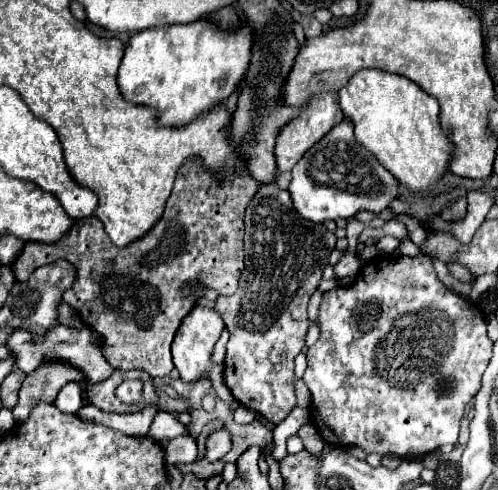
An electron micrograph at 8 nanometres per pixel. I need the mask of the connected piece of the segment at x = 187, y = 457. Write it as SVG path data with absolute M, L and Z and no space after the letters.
M182 435L170 441L164 453L166 465L182 465L182 463L194 463L196 461L196 441L190 435Z

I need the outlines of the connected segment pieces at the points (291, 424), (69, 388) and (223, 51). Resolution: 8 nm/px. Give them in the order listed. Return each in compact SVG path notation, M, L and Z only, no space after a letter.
M296 407L280 425L274 427L274 449L272 455L276 461L284 459L288 455L286 451L286 439L296 433L300 427L304 427L308 423L310 417L310 409L308 407Z
M76 383L64 385L60 389L54 405L64 413L78 413L78 409L84 405L84 395L82 395L80 385L76 385Z
M206 19L188 23L188 25L168 25L168 27L150 27L140 33L134 33L126 45L124 59L118 71L118 89L128 103L146 105L156 111L158 127L186 127L196 121L208 109L220 105L230 97L248 69L250 63L250 27L242 27L238 33L222 33L218 27Z

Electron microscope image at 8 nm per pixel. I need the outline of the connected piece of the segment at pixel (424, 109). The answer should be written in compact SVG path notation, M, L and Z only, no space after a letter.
M380 69L354 73L340 89L340 109L354 125L356 141L388 169L410 193L426 193L450 171L454 143L438 121L438 101L414 81Z

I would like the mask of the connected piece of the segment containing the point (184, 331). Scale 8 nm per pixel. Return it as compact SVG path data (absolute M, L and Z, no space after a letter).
M196 305L184 319L182 319L182 325L178 327L176 331L176 337L172 341L172 359L174 359L174 365L180 373L180 379L186 381L186 383L194 383L202 377L208 377L216 395L224 401L224 403L232 403L234 397L232 393L228 391L228 387L224 385L224 379L222 379L222 367L220 363L214 363L212 361L212 351L214 351L214 345L220 337L220 333L224 331L224 323L220 319L220 315L214 311L214 309L208 309L208 307L200 307Z

